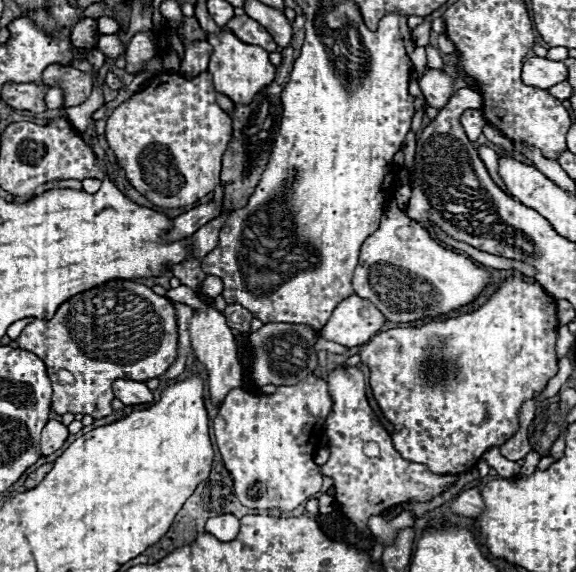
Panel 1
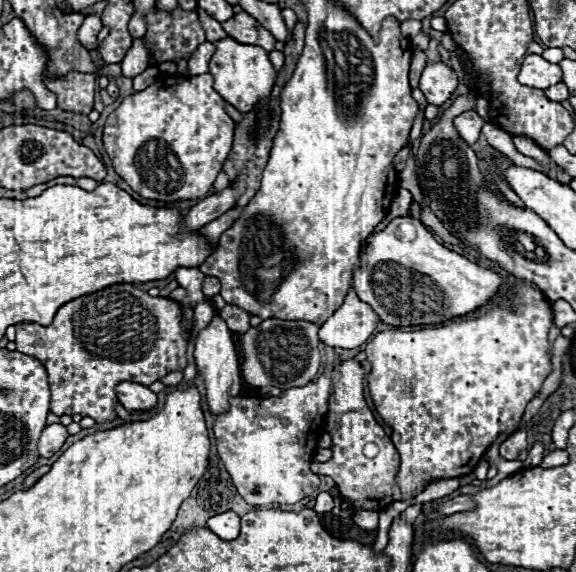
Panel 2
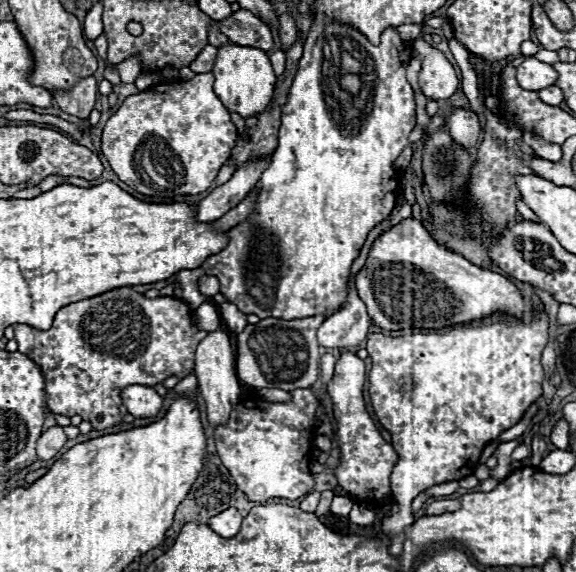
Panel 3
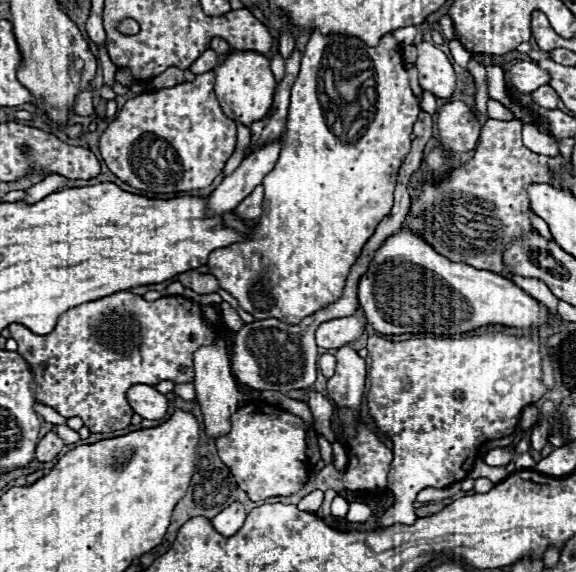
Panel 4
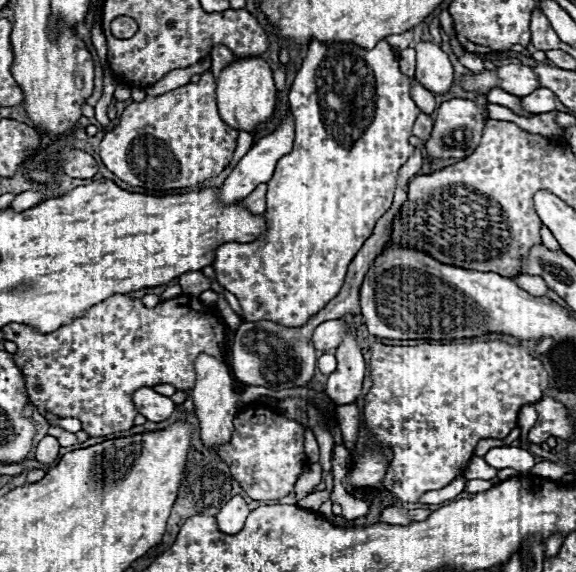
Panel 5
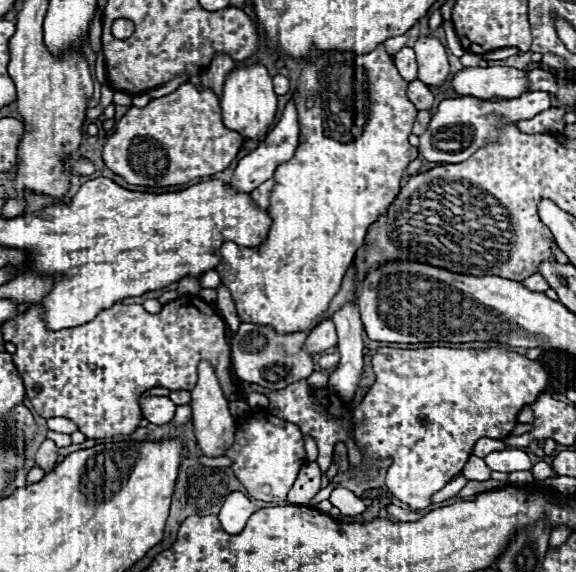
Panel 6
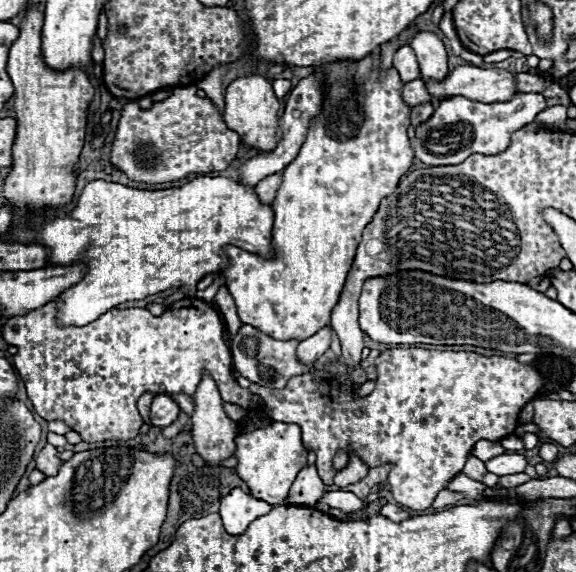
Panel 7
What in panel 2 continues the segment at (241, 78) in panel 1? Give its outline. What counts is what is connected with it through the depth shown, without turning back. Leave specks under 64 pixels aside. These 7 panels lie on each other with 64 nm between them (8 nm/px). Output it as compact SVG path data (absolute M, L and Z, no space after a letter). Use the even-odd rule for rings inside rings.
M230 36L214 42L214 46L216 46L216 52L210 60L210 74L214 76L216 92L226 102L230 102L236 110L250 112L260 98L266 98L270 94L274 78L276 78L276 70L274 70L272 62L268 60L268 52L260 46L240 44L236 40L232 40Z

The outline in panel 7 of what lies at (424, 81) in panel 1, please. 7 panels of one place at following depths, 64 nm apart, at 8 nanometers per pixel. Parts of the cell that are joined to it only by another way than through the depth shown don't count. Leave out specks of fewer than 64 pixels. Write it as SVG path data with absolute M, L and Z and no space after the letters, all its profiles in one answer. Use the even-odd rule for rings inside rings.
M418 32L412 38L410 46L416 52L422 80L444 80L444 76L448 76L446 46L436 34Z

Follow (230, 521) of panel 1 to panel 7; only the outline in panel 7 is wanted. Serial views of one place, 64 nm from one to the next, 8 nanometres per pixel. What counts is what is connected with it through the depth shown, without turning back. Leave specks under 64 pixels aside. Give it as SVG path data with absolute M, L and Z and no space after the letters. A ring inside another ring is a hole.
M234 488L220 502L222 524L224 524L226 532L232 534L232 536L242 534L252 520L256 520L258 516L262 516L270 510L272 510L270 504L266 504L262 500L256 500L250 494L244 494L240 488Z

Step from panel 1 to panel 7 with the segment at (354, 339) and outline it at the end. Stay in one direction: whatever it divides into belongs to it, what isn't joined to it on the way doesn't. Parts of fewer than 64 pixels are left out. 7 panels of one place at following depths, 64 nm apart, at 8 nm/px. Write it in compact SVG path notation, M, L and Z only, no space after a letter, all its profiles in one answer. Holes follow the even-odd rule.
M328 324L328 326L324 326L324 328L320 328L316 334L312 334L310 338L302 340L302 342L298 344L296 354L298 354L298 358L300 358L306 366L312 366L314 360L316 360L318 356L322 356L322 354L330 348L330 342L332 342L332 326Z

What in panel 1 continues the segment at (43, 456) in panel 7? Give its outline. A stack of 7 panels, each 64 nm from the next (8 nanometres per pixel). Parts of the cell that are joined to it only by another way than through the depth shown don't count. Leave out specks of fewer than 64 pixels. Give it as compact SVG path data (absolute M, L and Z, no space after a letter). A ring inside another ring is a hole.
M50 420L44 430L42 430L42 438L40 438L40 450L44 456L50 456L52 452L56 452L58 448L62 448L62 444L68 438L68 430L62 422L58 420Z

